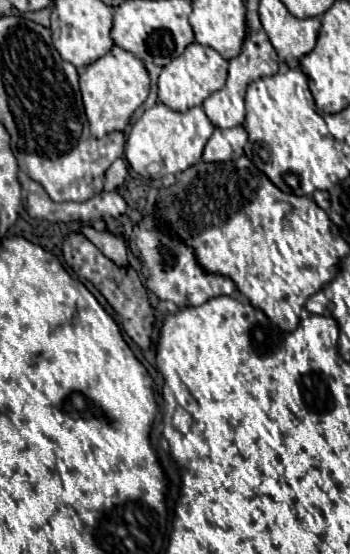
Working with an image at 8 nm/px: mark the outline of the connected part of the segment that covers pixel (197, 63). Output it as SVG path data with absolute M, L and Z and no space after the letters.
M193 42L179 58L171 60L167 66L161 68L161 74L157 80L159 100L173 110L185 112L193 106L201 106L207 96L211 96L213 92L225 86L225 80L227 80L227 60L219 56L213 48Z

